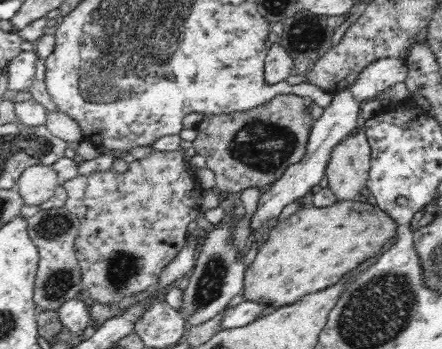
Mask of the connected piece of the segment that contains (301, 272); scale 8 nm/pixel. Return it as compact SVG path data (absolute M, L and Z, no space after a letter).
M356 199L335 201L331 206L302 206L290 218L268 229L266 241L259 247L253 262L244 272L245 299L279 308L297 302L302 296L319 292L337 284L354 268L371 256L377 256L383 246L395 236L398 223L381 207Z

